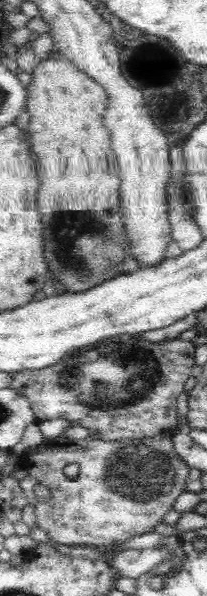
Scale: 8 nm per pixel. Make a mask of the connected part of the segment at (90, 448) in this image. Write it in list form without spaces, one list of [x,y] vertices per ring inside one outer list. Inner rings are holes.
[[[64,434],[44,437],[39,445],[27,447],[21,455],[16,455],[19,465],[27,469],[27,475],[35,483],[45,485],[51,493],[51,501],[38,501],[35,505],[36,526],[43,529],[49,539],[63,545],[91,545],[103,550],[116,549],[115,545],[125,543],[143,533],[151,533],[163,523],[168,511],[173,510],[175,499],[185,493],[185,484],[190,467],[175,453],[172,435],[153,437],[121,437],[109,441],[104,435],[99,439],[69,439]],[[67,465],[79,465],[79,473],[71,478],[63,474]]]

